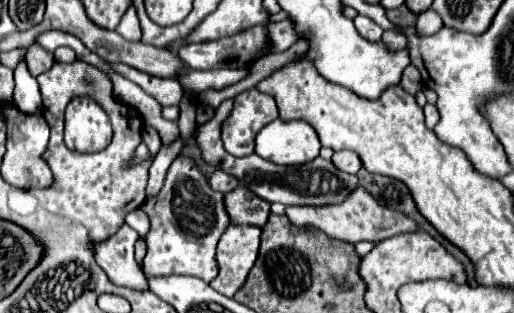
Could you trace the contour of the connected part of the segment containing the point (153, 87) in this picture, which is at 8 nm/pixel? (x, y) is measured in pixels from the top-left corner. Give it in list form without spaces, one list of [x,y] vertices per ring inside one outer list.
[[[110,64],[114,72],[122,74],[124,78],[132,80],[134,84],[138,84],[146,94],[150,94],[152,98],[156,98],[160,102],[160,106],[172,106],[178,104],[182,100],[182,86],[178,80],[166,80],[166,78],[156,78],[150,76],[146,72],[136,70],[126,64]]]

